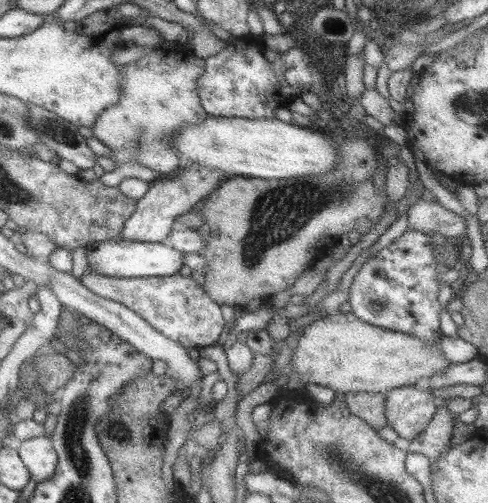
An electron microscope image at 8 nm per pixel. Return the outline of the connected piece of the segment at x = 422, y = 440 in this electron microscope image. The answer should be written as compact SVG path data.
M444 400L440 403L437 402L436 406L435 415L427 424L427 428L410 440L407 450L427 456L430 466L437 457L442 455L444 450L452 446L449 445L449 438L454 424L453 420L457 417L443 408Z

